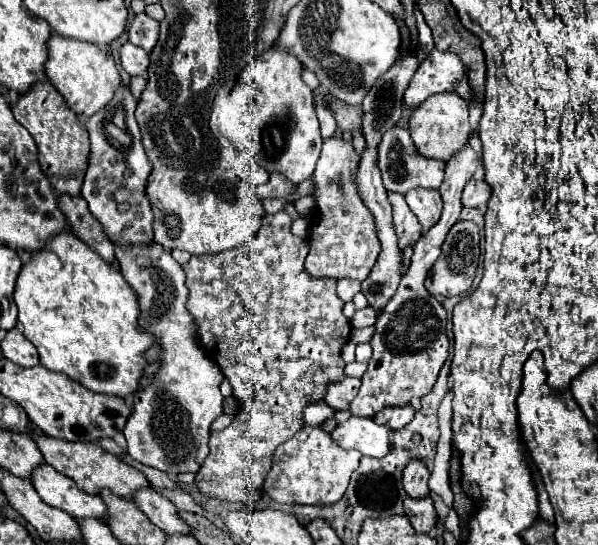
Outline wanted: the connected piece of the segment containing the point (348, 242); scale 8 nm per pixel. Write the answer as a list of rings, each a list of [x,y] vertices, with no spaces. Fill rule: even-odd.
[[[340,136],[324,140],[320,160],[314,170],[314,194],[318,212],[310,222],[310,254],[306,258],[306,272],[310,272],[312,276],[326,276],[336,280],[352,278],[362,282],[370,274],[380,254],[374,216],[362,204],[356,190],[358,162],[360,156],[350,142],[344,142]]]

